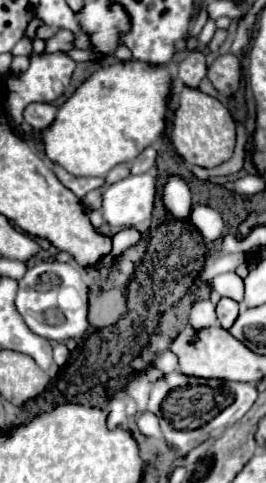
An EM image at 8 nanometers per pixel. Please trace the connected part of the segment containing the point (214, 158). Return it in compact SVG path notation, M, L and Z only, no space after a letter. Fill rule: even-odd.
M183 87L179 93L179 105L175 109L171 139L173 139L175 151L187 163L199 165L199 167L215 167L215 165L225 163L233 155L235 121L219 99L195 87Z

